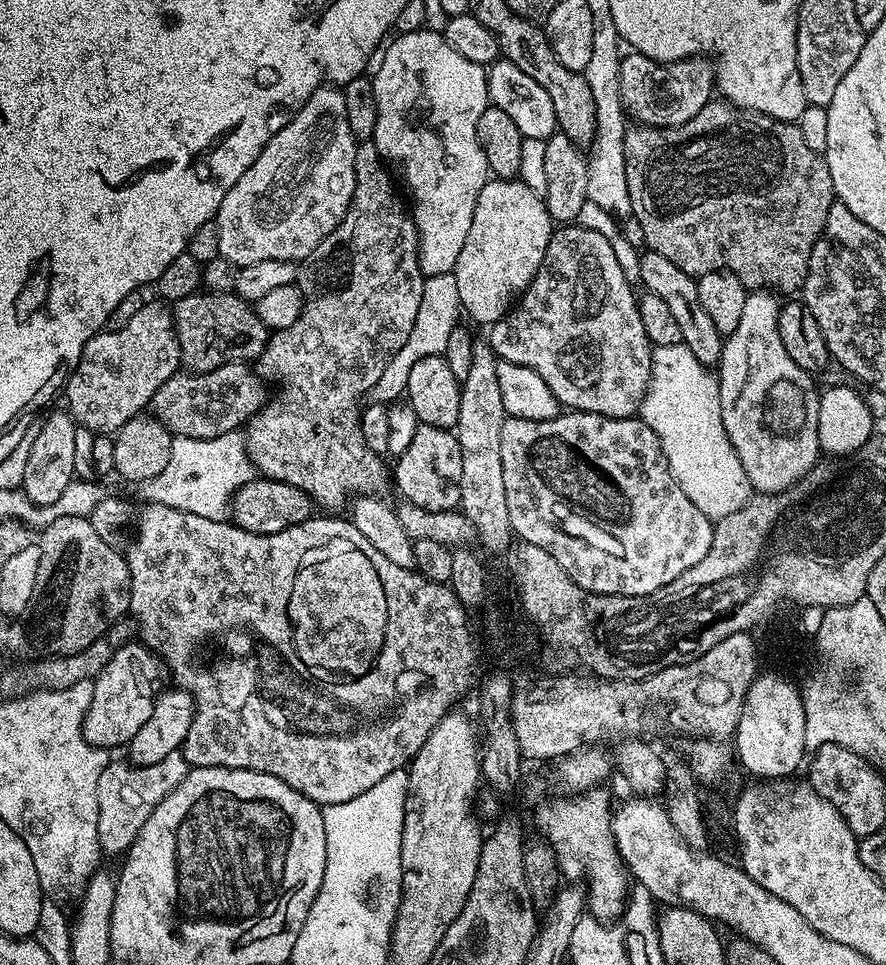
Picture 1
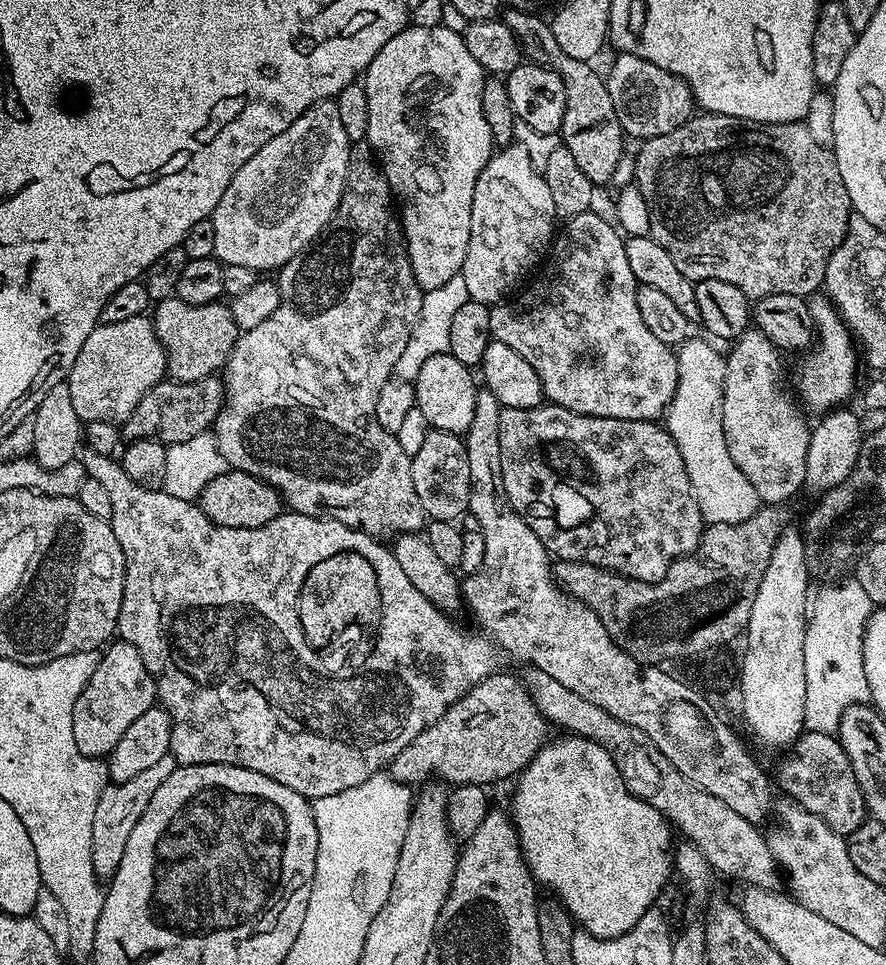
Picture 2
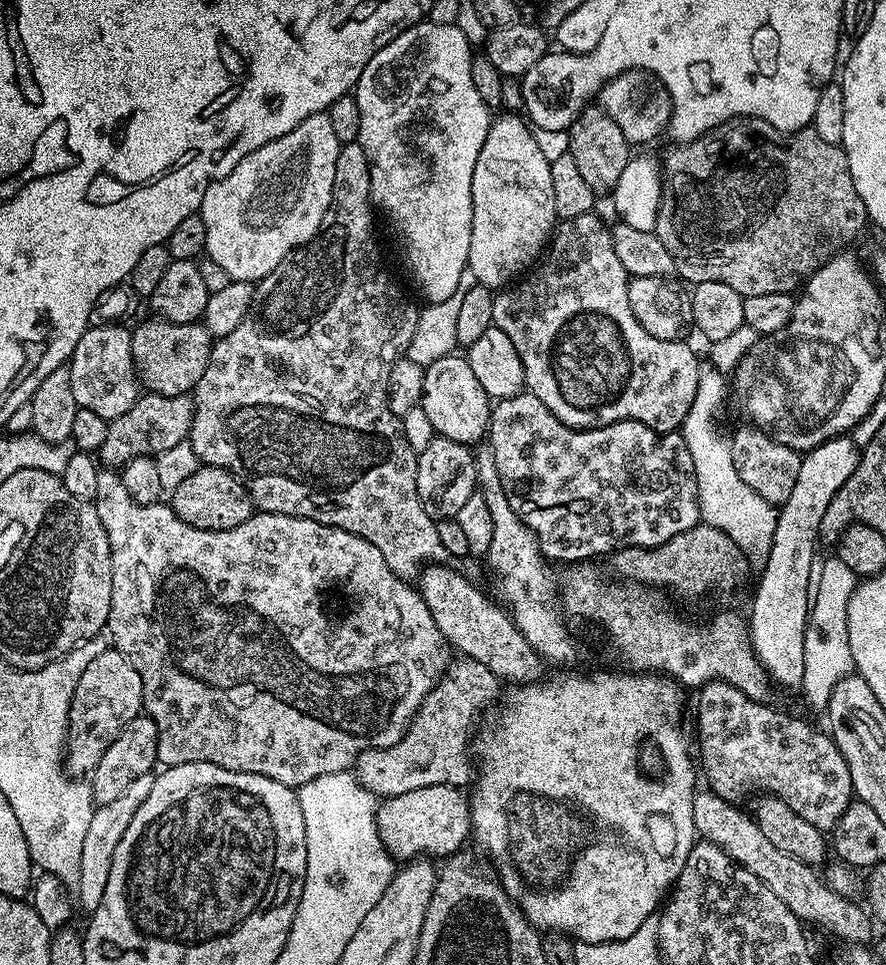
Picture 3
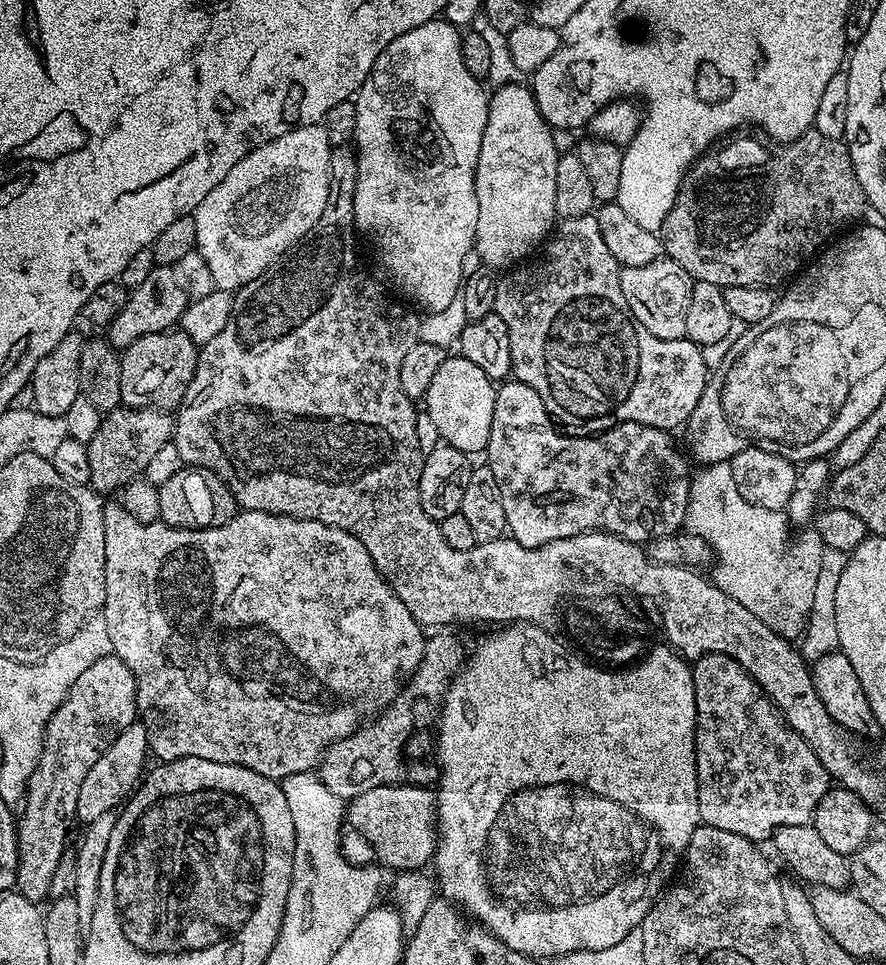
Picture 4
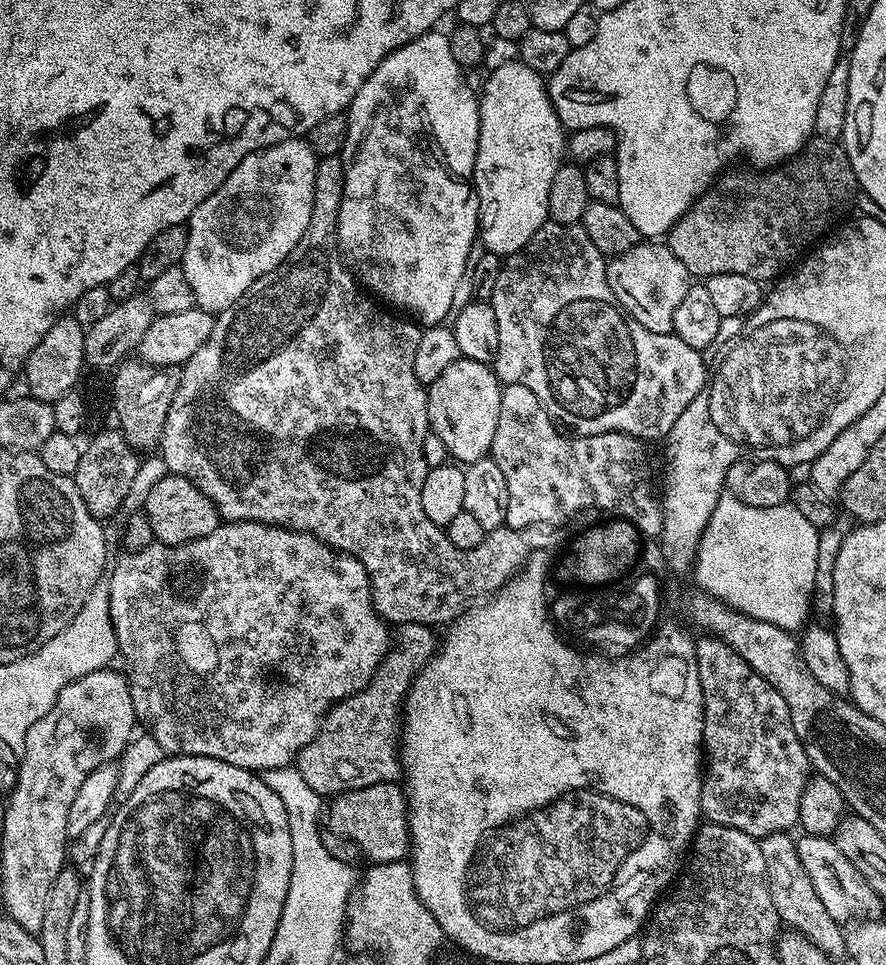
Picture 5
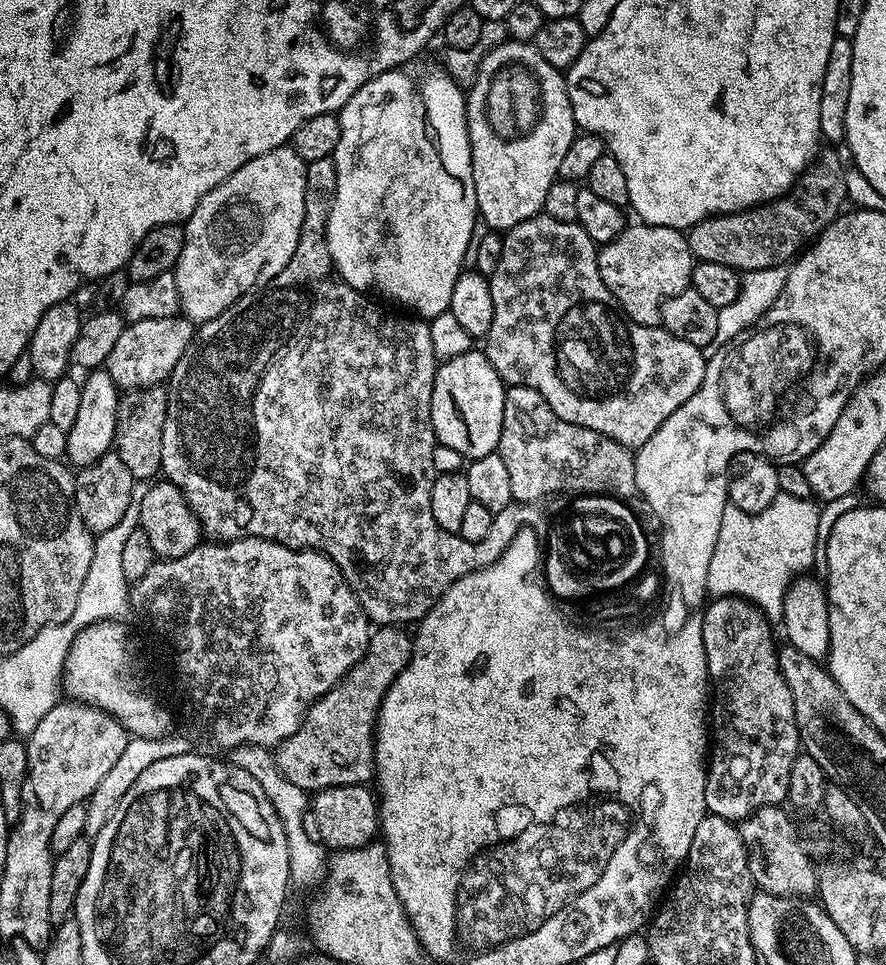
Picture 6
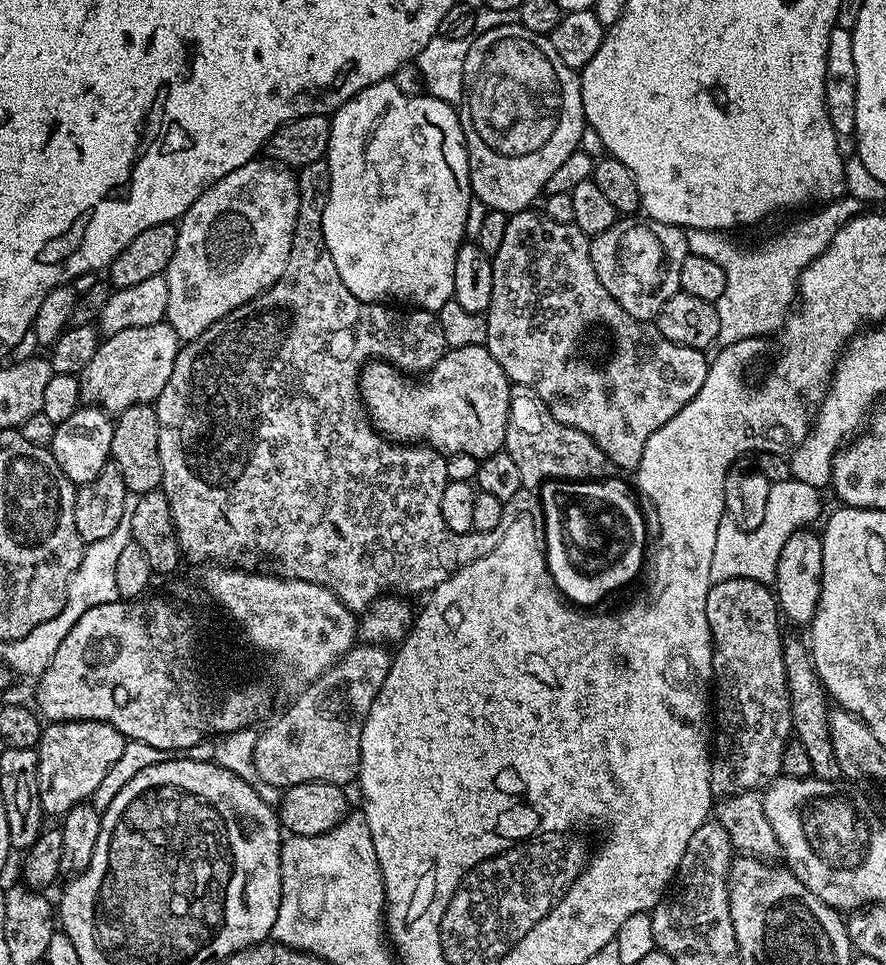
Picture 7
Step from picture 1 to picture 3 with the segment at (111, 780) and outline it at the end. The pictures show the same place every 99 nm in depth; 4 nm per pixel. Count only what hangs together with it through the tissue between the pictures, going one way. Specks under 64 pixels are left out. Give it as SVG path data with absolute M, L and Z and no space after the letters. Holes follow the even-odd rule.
M152 772L141 774L127 788L126 794L114 798L114 802L99 805L94 818L90 818L90 827L82 845L80 877L74 887L79 907L81 904L85 908L85 913L90 914L96 909L98 902L102 902L102 894L106 894L106 882L110 878L110 862L114 858L114 850L117 849L118 842L122 842L122 834L126 834L126 826L130 826L130 818L134 818L138 806L142 806L142 802L146 802L146 797L150 795L155 781L155 775Z

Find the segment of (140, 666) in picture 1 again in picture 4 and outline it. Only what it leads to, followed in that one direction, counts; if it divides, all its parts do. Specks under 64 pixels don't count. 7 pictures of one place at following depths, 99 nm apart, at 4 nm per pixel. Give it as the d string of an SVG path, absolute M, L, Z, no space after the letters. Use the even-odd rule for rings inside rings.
M113 654L106 658L98 658L94 666L89 666L75 679L58 710L54 710L54 714L44 725L44 746L40 750L34 774L28 779L28 786L24 790L24 799L16 825L18 870L15 891L21 896L33 902L49 899L54 870L57 869L59 859L69 843L68 831L76 820L78 790L82 790L82 781L85 780L86 774L90 774L94 762L98 762L98 758L102 758L102 754L110 750L114 738L118 738L118 734L122 734L126 726L137 723L137 720L134 674L130 674L130 666L126 666L126 662L122 662Z

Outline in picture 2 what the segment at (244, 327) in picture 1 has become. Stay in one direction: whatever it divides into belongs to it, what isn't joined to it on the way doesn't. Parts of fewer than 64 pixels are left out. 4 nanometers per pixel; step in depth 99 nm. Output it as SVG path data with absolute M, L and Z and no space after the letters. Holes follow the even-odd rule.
M173 294L165 300L155 301L150 319L157 337L165 350L167 375L189 384L207 376L216 376L230 358L241 331L232 321L232 310L227 303L190 306Z

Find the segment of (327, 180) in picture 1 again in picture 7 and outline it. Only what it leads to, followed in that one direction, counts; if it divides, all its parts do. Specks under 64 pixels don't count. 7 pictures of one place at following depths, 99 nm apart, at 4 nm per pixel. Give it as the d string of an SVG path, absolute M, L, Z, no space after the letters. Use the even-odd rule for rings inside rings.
M260 158L252 160L246 166L238 166L238 170L226 174L226 178L222 178L218 183L211 184L196 199L194 206L190 206L190 210L186 210L186 214L180 217L178 221L177 248L174 250L173 258L170 259L167 271L163 274L169 291L165 310L166 322L176 331L176 335L180 337L181 341L187 342L198 338L198 334L202 334L214 322L218 322L226 314L233 312L238 306L251 304L252 299L259 296L261 292L264 292L274 282L278 282L278 278L286 270L286 262L290 258L290 246L294 238L294 230L296 229L297 214L298 186L296 185L296 176L289 169L277 166L272 162L265 162Z

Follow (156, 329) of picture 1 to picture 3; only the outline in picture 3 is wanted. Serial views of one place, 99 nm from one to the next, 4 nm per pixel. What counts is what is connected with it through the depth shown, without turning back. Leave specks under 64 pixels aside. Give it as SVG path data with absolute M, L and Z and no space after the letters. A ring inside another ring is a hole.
M122 324L90 326L78 340L69 360L72 391L79 408L91 410L104 420L126 413L140 395L140 383L133 362L131 331Z

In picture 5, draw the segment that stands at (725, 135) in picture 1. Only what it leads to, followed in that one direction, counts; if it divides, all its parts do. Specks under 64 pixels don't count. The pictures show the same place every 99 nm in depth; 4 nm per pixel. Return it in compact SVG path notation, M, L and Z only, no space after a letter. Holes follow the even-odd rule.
M813 135L791 160L767 170L747 171L737 176L721 175L703 196L684 211L682 218L666 234L668 249L678 262L682 262L682 266L686 266L689 277L746 274L746 278L761 282L775 281L801 253L811 249L841 219L839 216L847 210L848 203L853 203L858 192L856 175L843 143L818 135Z

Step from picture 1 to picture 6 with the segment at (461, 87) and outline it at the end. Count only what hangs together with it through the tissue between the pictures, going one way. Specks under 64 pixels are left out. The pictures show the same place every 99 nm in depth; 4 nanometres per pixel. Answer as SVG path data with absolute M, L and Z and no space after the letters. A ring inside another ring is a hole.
M393 70L391 72L383 72L381 76L376 76L372 80L367 80L366 83L346 101L343 108L341 108L338 113L340 117L340 129L342 130L342 138L338 138L338 146L336 147L336 155L334 157L336 169L338 170L338 190L334 194L334 202L332 203L330 218L328 219L328 225L326 226L326 242L328 243L330 258L334 262L336 272L354 290L358 290L365 294L371 294L373 297L379 298L381 301L393 300L394 303L401 304L404 308L409 308L409 310L404 309L409 313L415 314L417 317L423 318L425 321L430 321L438 314L448 311L448 307L450 306L450 294L454 294L454 282L458 282L461 272L465 271L466 264L464 264L464 259L466 259L467 256L469 259L470 249L474 244L474 235L472 236L472 231L475 230L476 224L478 225L476 191L474 190L474 174L472 173L472 151L470 150L470 138L468 137L468 106L466 103L466 96L462 91L462 88L457 85L449 75L441 74L441 76L436 76L433 80L426 81L425 84L419 88L419 86L416 85L406 73L407 71L404 70Z

